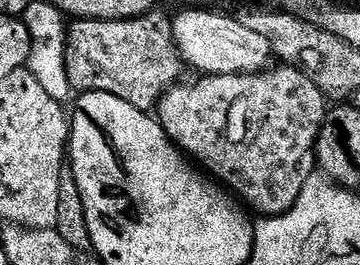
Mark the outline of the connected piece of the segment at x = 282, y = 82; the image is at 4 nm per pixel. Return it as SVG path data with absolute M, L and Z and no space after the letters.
M283 65L280 66L280 68L280 71L268 69L257 75L203 75L199 77L196 83L180 81L163 94L163 98L159 100L157 108L159 124L163 126L171 142L174 143L184 155L194 160L210 178L222 184L228 192L238 196L238 198L259 217L284 215L297 201L297 197L301 193L303 186L313 177L313 172L317 167L316 160L314 159L315 145L319 141L319 131L323 128L323 118L326 117L329 110L329 103L323 91L317 89L317 85L313 85L313 81L309 81L309 77L303 74L302 70L290 65Z

